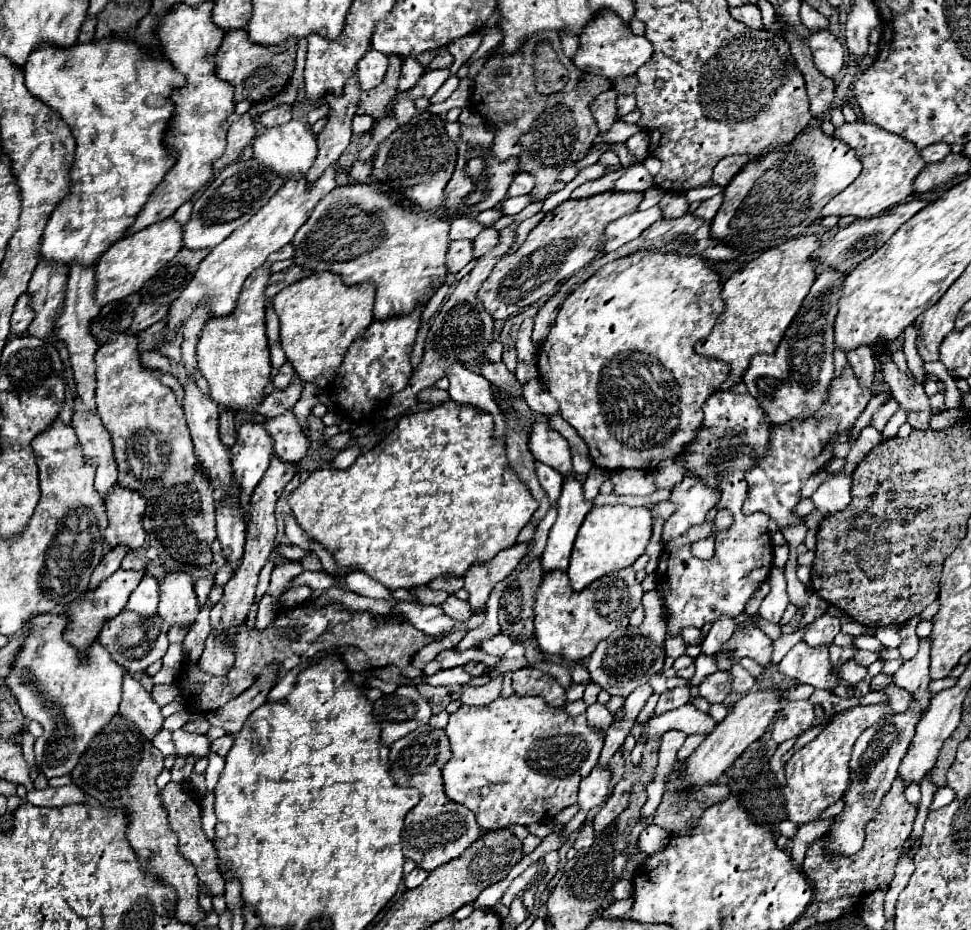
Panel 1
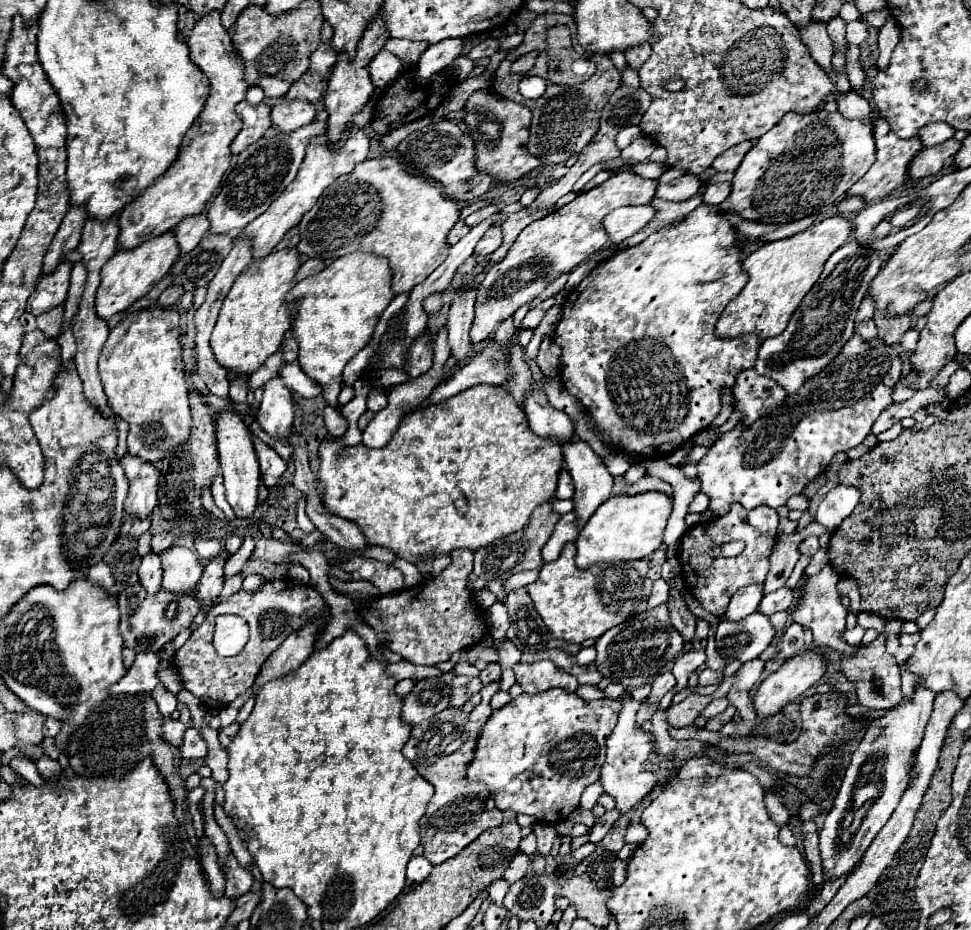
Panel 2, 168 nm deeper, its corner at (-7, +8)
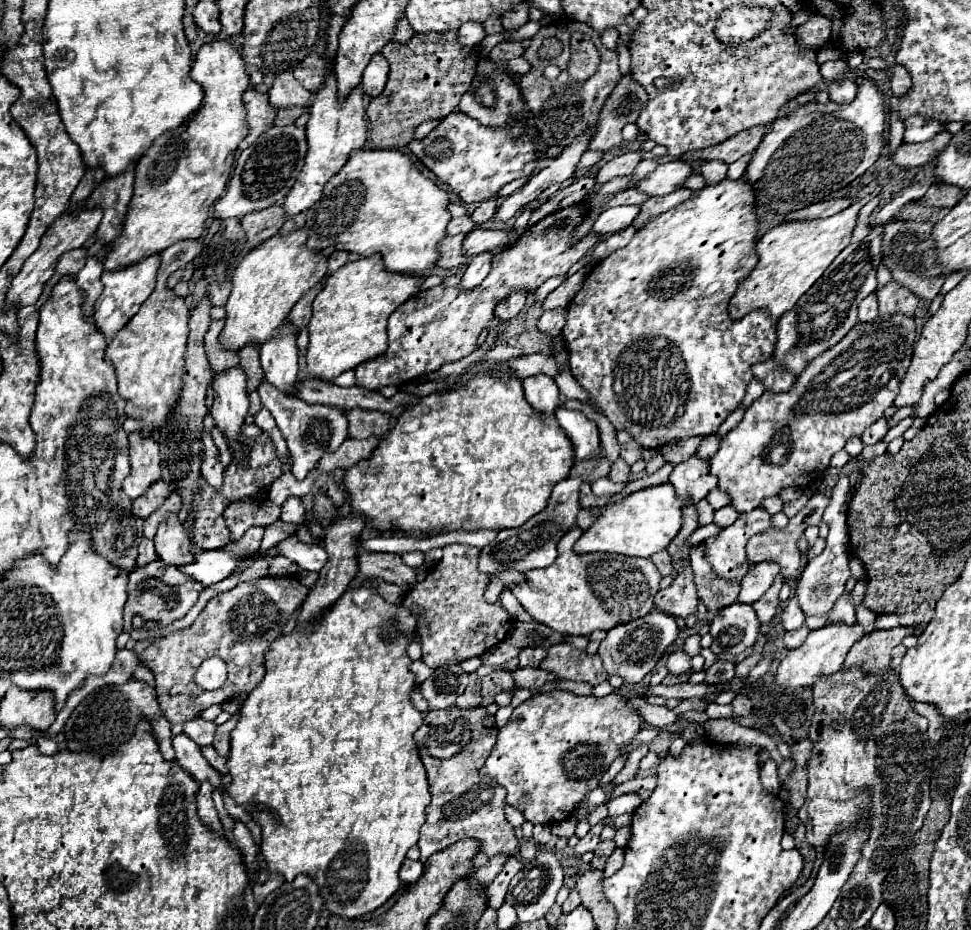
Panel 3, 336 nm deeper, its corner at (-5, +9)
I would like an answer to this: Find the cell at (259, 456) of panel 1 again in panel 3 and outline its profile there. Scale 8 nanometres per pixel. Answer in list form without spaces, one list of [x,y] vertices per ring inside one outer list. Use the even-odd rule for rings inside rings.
[[[286,322],[282,324],[282,330],[278,330],[278,338],[274,342],[268,342],[260,350],[260,362],[264,368],[266,380],[284,392],[286,396],[292,396],[292,388],[298,374],[298,348],[296,348],[296,330],[290,330]]]

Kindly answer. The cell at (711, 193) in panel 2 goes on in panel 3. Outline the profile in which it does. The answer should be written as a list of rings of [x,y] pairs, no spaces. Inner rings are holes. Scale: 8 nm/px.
[[[704,162],[702,164],[702,176],[706,178],[706,184],[718,184],[722,178],[726,178],[728,166],[722,162]]]

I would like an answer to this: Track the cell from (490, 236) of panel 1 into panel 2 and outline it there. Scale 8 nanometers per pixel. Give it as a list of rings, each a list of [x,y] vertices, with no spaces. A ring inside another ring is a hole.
[[[498,225],[490,227],[488,233],[484,233],[484,237],[478,241],[474,253],[480,255],[480,257],[486,257],[486,255],[492,255],[500,245],[502,245],[502,229]]]

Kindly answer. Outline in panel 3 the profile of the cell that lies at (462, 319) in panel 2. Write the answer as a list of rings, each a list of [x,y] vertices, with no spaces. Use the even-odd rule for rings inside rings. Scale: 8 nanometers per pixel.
[[[488,252],[488,254],[480,254],[480,256],[474,256],[468,266],[466,266],[466,272],[460,280],[460,288],[464,290],[474,290],[490,272],[490,258],[494,256],[494,252]]]

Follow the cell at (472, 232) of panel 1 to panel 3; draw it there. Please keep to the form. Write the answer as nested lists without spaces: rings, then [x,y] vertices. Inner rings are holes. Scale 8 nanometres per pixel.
[[[494,198],[484,200],[484,202],[482,202],[474,212],[472,212],[472,216],[470,216],[470,218],[472,218],[476,224],[482,224],[482,222],[490,220],[490,216],[494,216],[496,208],[498,208],[498,204],[496,204],[496,200],[494,200]]]

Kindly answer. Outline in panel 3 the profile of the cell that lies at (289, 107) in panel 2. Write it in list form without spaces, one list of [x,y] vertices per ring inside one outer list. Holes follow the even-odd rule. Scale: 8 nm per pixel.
[[[286,72],[276,76],[268,92],[268,100],[274,108],[306,108],[310,102],[310,92],[294,82],[292,72]]]

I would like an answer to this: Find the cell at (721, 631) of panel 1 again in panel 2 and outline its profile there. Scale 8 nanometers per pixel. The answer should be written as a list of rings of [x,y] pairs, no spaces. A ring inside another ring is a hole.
[[[750,583],[748,587],[742,587],[730,599],[730,605],[728,605],[724,617],[732,619],[732,621],[740,621],[740,619],[748,617],[750,613],[754,613],[758,609],[758,603],[762,601],[762,595],[764,595],[762,593],[762,585]]]

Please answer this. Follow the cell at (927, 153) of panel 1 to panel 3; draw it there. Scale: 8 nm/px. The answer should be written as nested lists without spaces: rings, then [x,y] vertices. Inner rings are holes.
[[[908,118],[904,122],[906,132],[904,132],[904,140],[906,142],[928,142],[932,140],[938,132],[944,130],[942,122],[936,120],[924,120],[924,118]]]

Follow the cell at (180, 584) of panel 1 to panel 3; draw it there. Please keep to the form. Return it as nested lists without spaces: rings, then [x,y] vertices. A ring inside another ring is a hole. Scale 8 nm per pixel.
[[[170,516],[160,524],[154,536],[154,544],[158,558],[166,566],[182,566],[194,562],[194,554],[190,552],[192,550],[190,538],[186,534],[186,528],[180,524],[178,516]]]

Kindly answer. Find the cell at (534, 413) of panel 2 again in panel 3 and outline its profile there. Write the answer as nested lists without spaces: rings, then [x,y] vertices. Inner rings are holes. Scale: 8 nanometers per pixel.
[[[534,374],[522,382],[524,396],[528,404],[540,412],[540,414],[554,414],[558,410],[560,402],[560,392],[554,382],[554,378],[546,374]]]

